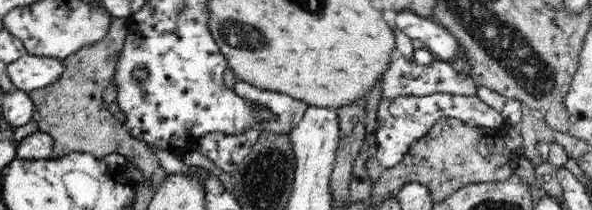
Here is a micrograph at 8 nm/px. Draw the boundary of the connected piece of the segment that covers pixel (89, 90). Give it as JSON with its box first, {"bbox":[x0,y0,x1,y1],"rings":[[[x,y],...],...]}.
{"bbox":[28,18,168,190],"rings":[[[113,18],[109,32],[102,41],[64,58],[61,61],[62,75],[54,83],[33,89],[28,95],[40,114],[40,119],[37,119],[39,131],[50,134],[54,140],[54,147],[48,158],[82,152],[102,160],[109,153],[120,153],[143,171],[143,180],[151,179],[155,190],[168,175],[167,171],[157,160],[153,148],[126,132],[123,123],[116,120],[108,110],[109,103],[104,102],[104,89],[112,85],[117,63],[116,54],[123,49],[128,23],[129,19]]]}

